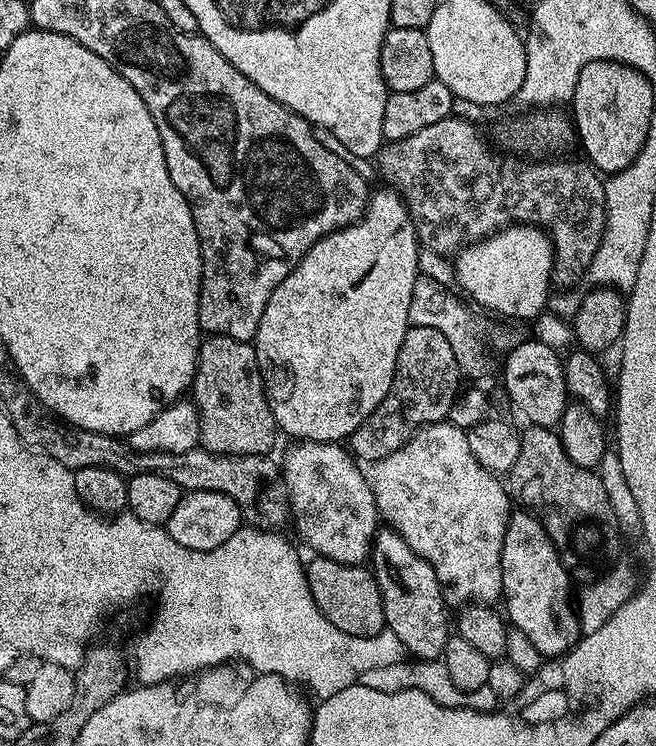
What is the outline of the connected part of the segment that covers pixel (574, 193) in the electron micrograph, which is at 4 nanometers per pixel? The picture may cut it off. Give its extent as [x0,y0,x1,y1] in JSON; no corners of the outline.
[378,114,606,290]

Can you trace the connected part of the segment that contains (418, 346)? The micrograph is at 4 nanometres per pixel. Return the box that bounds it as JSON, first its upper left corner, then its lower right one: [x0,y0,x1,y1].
[350,326,462,462]

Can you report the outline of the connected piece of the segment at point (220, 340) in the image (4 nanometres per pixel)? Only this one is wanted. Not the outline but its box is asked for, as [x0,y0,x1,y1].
[190,335,278,456]

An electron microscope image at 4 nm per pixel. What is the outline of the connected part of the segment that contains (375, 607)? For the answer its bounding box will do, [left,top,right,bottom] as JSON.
[306,556,385,636]

